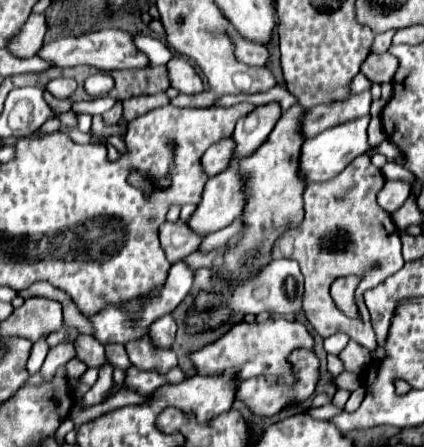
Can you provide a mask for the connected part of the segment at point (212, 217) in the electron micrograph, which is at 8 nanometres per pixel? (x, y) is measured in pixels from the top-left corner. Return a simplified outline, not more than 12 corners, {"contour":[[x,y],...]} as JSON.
{"contour":[[238,165],[206,181],[186,225],[196,235],[228,227],[244,209]]}

